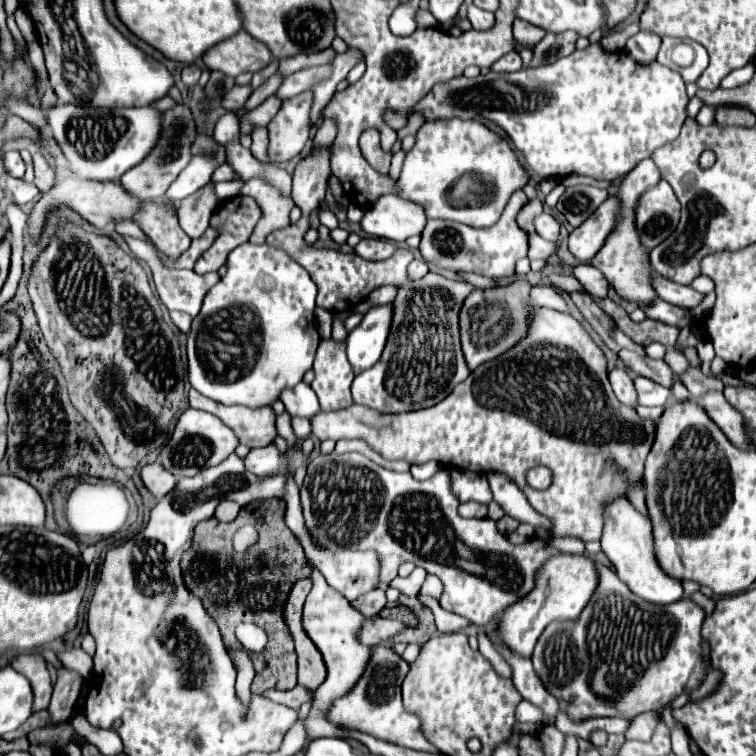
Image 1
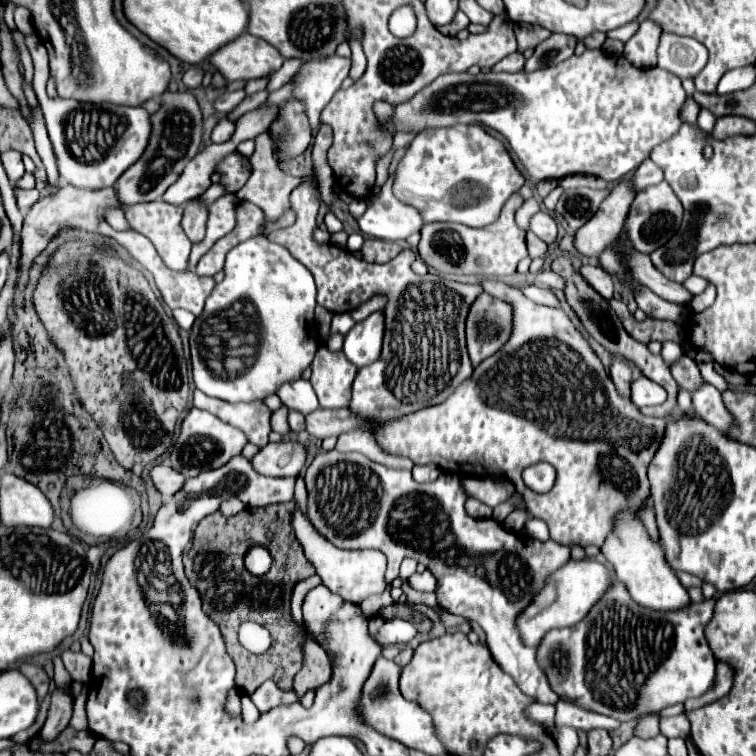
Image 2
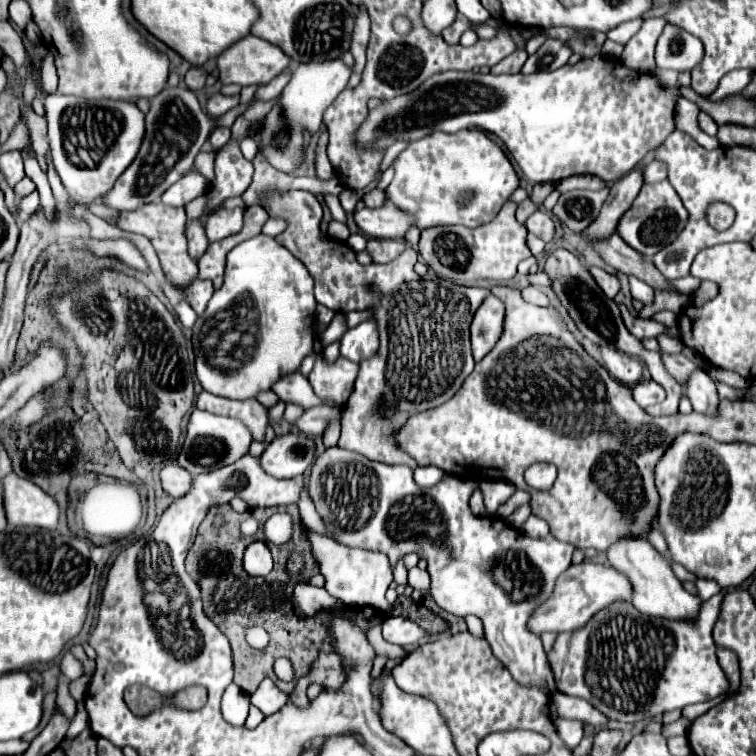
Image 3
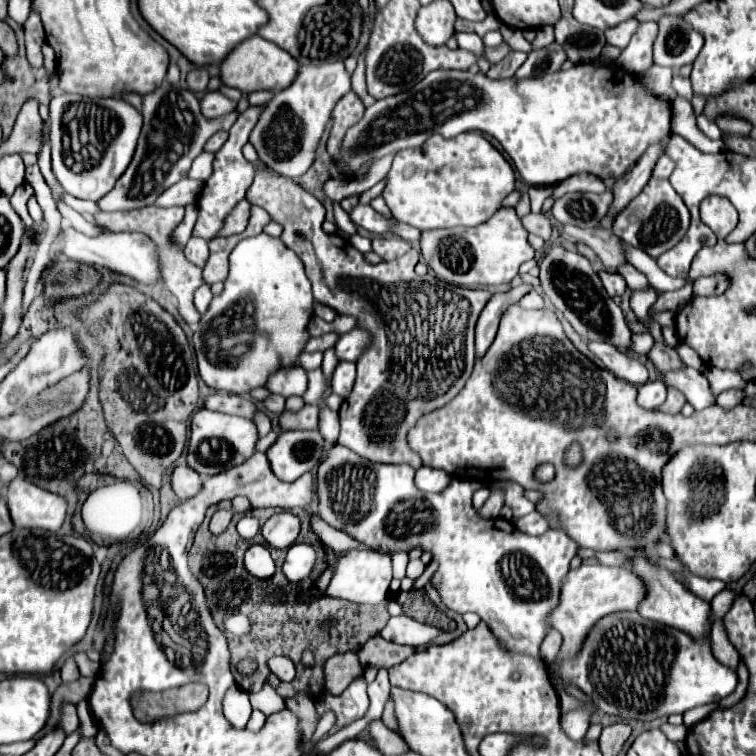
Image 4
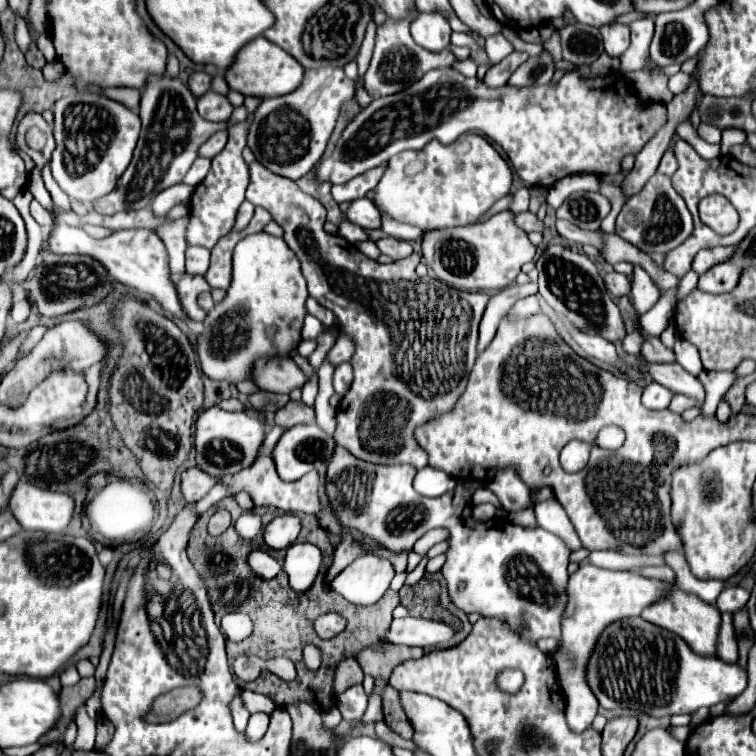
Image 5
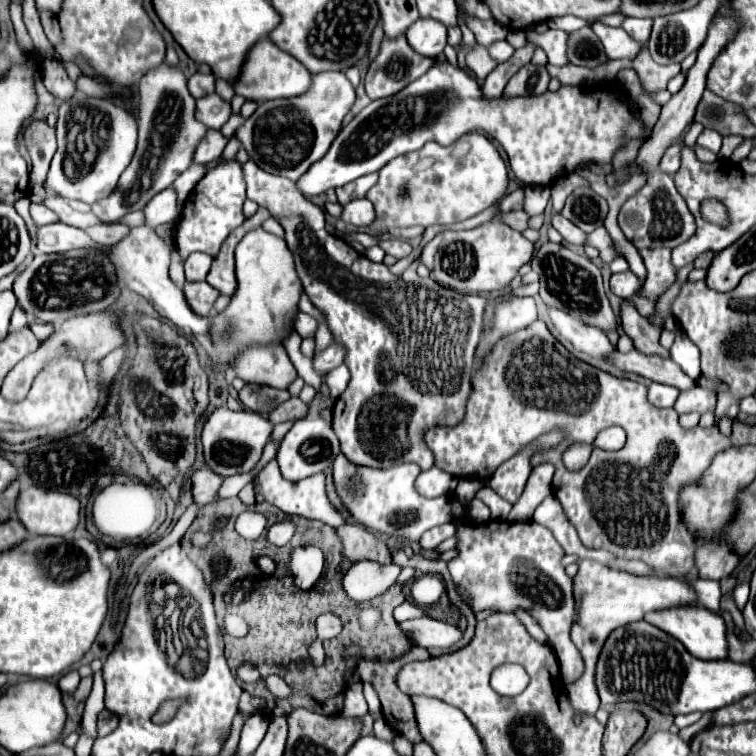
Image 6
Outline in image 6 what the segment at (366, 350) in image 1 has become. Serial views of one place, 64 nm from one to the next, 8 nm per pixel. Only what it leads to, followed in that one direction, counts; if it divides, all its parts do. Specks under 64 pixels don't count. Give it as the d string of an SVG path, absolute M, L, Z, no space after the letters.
M332 344L330 348L314 356L314 368L318 374L330 372L344 362L344 356L346 356L346 348L342 344Z

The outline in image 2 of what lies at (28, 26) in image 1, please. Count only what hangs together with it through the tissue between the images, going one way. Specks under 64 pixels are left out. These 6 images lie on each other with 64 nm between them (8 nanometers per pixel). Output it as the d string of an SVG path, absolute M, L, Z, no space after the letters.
M16 6L16 10L14 10L14 22L16 22L16 28L18 28L24 36L32 36L34 28L32 28L32 20L30 20L28 8Z

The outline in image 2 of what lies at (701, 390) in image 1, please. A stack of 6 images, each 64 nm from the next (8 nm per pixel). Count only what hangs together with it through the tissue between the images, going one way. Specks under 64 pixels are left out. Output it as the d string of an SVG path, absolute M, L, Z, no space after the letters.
M686 354L680 358L680 362L676 362L672 366L672 376L678 382L678 386L686 388L688 392L694 392L696 388L700 388L704 384L704 378L700 376L696 362L692 358L688 358Z

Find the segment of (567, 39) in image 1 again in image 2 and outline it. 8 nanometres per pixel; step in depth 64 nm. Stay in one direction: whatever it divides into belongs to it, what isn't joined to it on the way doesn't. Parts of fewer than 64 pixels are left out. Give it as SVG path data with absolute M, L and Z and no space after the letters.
M550 34L550 38L546 38L544 42L540 42L532 54L530 60L526 60L524 70L532 72L544 66L556 66L558 62L570 58L574 54L574 46L576 46L576 36L570 34Z

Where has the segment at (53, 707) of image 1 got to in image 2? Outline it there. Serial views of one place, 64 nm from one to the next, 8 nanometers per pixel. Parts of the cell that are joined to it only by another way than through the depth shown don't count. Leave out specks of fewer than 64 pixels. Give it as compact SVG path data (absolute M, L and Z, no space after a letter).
M70 686L66 688L54 688L52 690L52 698L50 698L50 710L48 710L48 718L42 732L42 738L46 742L54 740L70 722L72 718L72 706L74 706L74 696Z

